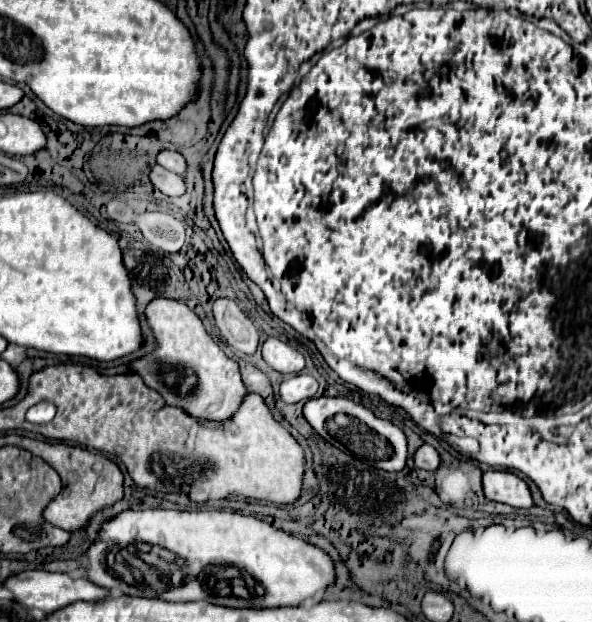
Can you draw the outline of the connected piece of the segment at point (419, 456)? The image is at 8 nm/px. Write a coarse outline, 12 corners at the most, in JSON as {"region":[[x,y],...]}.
{"region":[[424,444],[414,454],[422,470],[438,470],[440,454],[434,446]]}

